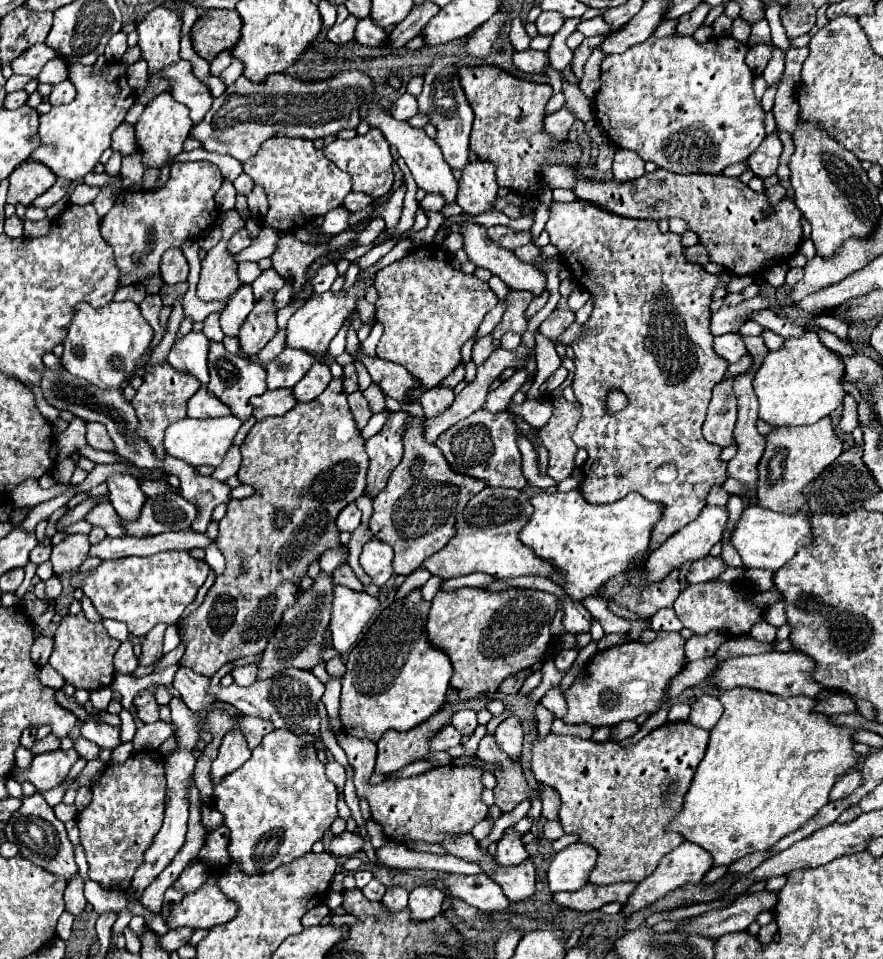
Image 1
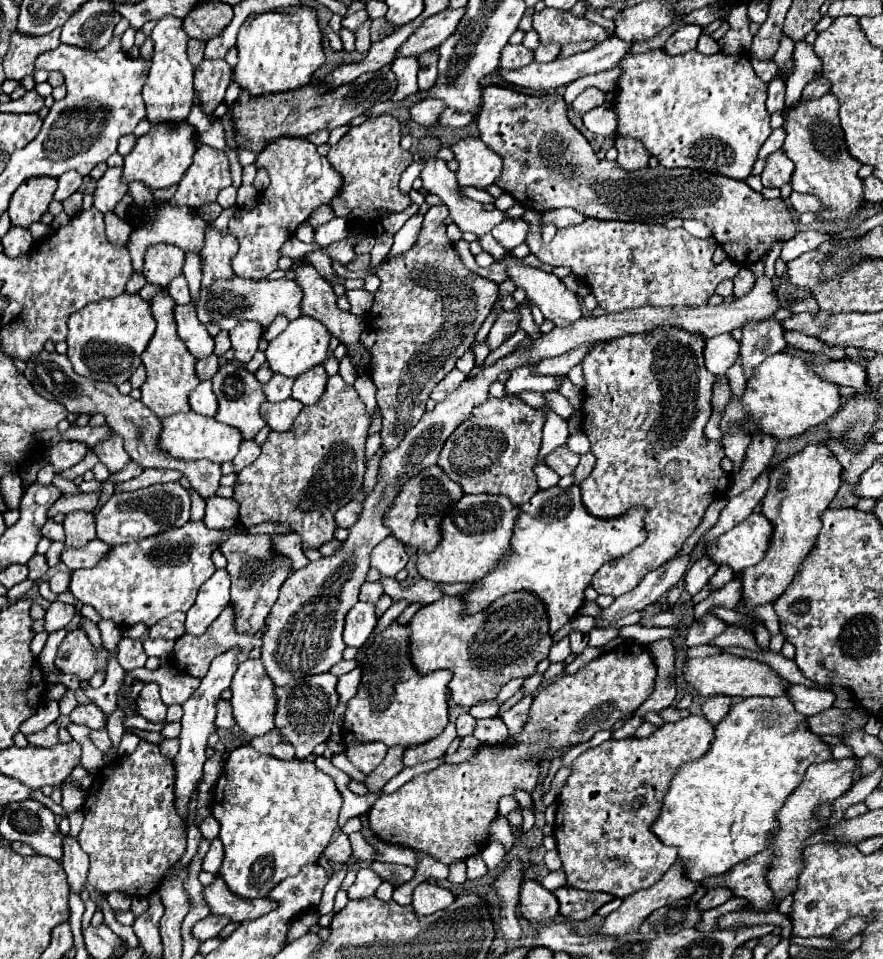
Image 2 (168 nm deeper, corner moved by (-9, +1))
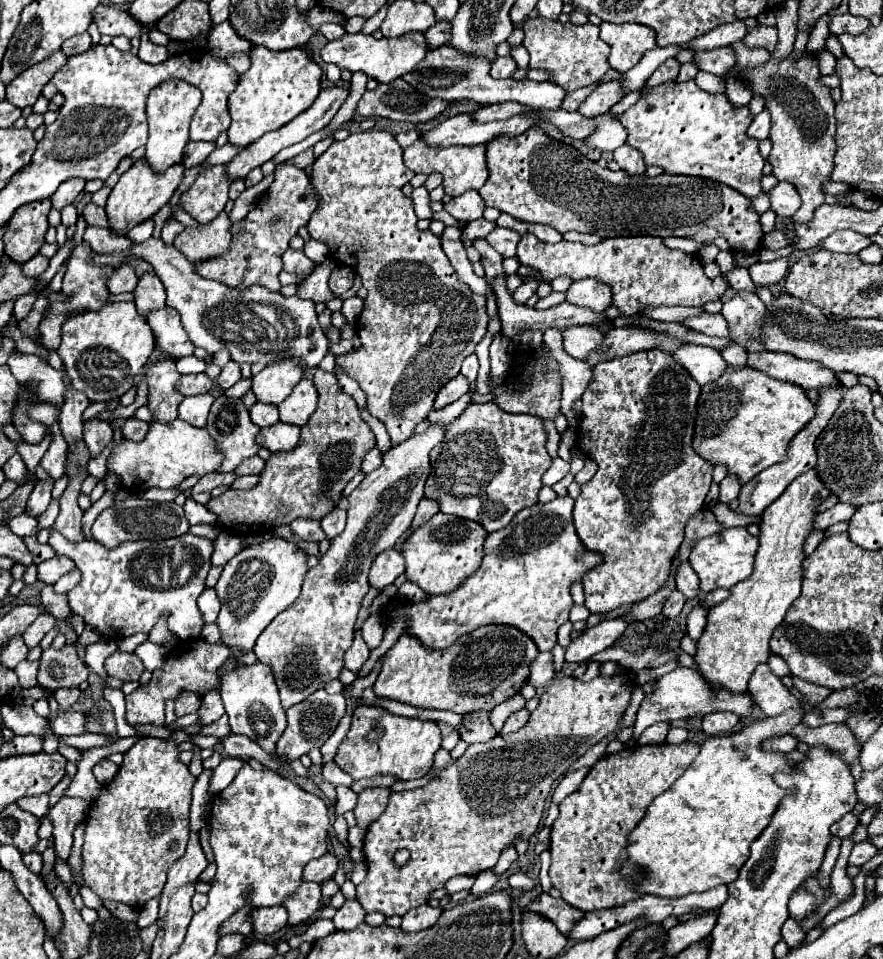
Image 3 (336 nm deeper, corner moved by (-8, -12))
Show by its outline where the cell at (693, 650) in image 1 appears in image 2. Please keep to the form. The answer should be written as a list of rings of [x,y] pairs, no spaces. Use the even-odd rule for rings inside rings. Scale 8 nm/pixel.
[[[703,615],[699,621],[695,621],[685,635],[685,645],[693,647],[693,645],[701,645],[711,641],[713,637],[717,637],[719,633],[723,633],[727,627],[727,623],[723,623],[721,619],[717,619],[715,615]]]

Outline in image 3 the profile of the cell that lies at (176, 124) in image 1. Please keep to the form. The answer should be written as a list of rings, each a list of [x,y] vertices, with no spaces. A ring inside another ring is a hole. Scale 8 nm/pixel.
[[[140,158],[132,164],[132,168],[128,172],[124,172],[118,180],[118,184],[112,188],[108,204],[106,204],[106,214],[110,220],[110,228],[116,234],[128,234],[128,230],[148,218],[152,218],[166,202],[170,202],[170,198],[174,196],[174,192],[178,190],[180,182],[184,180],[184,164],[178,162],[176,166],[168,168],[166,172],[156,172],[150,168],[150,164]]]

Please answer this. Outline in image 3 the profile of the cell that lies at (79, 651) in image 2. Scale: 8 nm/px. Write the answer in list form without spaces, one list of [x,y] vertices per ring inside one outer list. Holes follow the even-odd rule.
[[[66,644],[60,650],[44,650],[40,662],[38,684],[42,688],[76,688],[88,680],[88,668],[72,644]]]

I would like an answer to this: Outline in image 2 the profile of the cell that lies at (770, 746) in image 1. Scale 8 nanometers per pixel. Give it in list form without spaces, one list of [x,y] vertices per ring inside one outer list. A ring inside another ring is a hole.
[[[789,697],[743,699],[731,707],[723,721],[717,723],[715,739],[709,751],[697,761],[689,761],[677,769],[669,783],[669,791],[663,797],[657,823],[653,823],[651,831],[661,843],[679,849],[679,859],[683,861],[687,879],[701,881],[711,875],[727,873],[733,865],[765,849],[769,833],[777,829],[777,811],[803,781],[807,767],[829,759],[833,759],[829,747],[807,729],[805,717],[795,711]]]

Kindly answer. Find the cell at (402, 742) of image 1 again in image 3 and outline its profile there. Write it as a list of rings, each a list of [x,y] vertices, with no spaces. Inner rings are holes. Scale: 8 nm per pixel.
[[[368,788],[358,794],[358,804],[354,808],[358,826],[368,828],[372,820],[376,820],[388,804],[388,796],[392,794],[390,788]]]

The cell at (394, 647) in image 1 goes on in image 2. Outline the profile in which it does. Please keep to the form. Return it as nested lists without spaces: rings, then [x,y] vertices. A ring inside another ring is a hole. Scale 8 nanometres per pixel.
[[[397,621],[381,633],[371,649],[367,651],[363,663],[363,679],[357,695],[349,701],[345,723],[343,723],[343,743],[345,747],[357,743],[381,741],[387,747],[413,747],[437,737],[447,719],[447,683],[451,673],[433,671],[429,675],[419,675],[409,657],[409,627]]]

